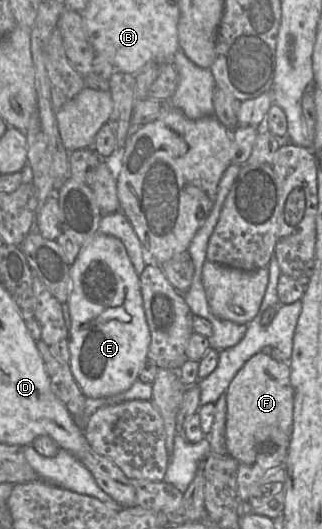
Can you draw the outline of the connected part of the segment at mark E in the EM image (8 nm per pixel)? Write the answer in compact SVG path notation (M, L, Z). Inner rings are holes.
M101 232L84 245L70 267L69 365L87 398L109 397L128 390L148 359L151 335L139 276L122 241Z

